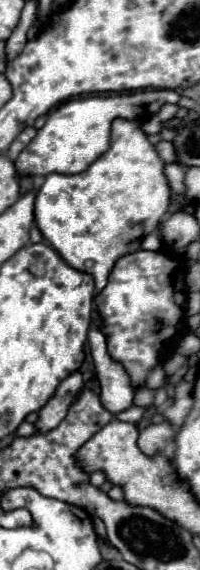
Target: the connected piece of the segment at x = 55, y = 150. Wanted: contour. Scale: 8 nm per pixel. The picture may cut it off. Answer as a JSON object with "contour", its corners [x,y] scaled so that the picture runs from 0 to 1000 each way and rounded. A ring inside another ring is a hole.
{"contour":[[[685,158],[655,165],[565,168],[435,168],[395,175],[315,179],[275,189],[205,228],[185,228],[155,253],[85,274],[85,309],[235,309],[235,305],[395,305],[435,298],[525,263],[545,263],[555,214],[575,207],[645,207],[715,214],[755,207],[815,182],[885,182],[895,165],[875,158]]]}

